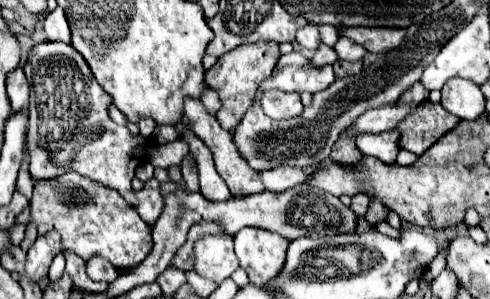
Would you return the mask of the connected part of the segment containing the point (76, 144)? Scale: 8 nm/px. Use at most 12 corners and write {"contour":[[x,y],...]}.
{"contour":[[36,44],[32,180],[72,168],[154,226],[160,184],[130,186],[150,142],[108,118],[80,52]]}

